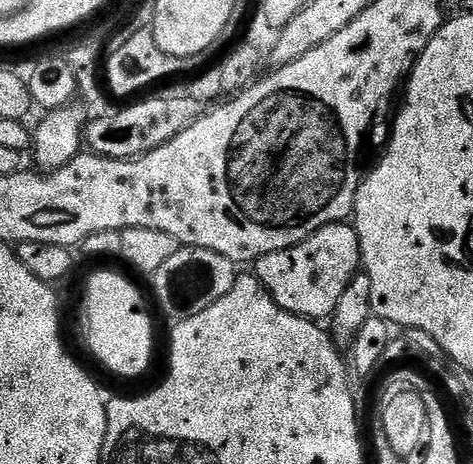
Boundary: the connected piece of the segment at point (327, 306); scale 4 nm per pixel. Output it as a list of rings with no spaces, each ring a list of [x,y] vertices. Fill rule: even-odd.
[[[333,222],[320,228],[312,236],[308,236],[292,248],[265,254],[259,258],[256,263],[256,276],[268,293],[274,297],[275,304],[287,310],[289,314],[299,314],[302,318],[311,320],[323,320],[322,318],[329,319],[333,315],[340,296],[344,296],[344,288],[348,288],[350,281],[360,273],[361,266],[362,249],[358,231],[346,222]]]

